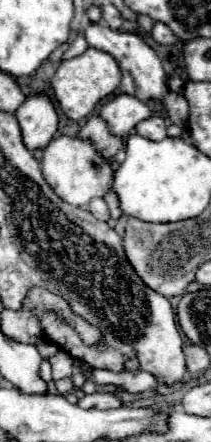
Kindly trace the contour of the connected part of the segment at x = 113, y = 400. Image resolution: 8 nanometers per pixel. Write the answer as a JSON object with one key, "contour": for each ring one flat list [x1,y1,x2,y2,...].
{"contour":[[95,392,91,396,83,396,77,404,81,408,101,408,101,410,107,410,107,408,119,408,119,406,123,406,123,400,117,394]]}

